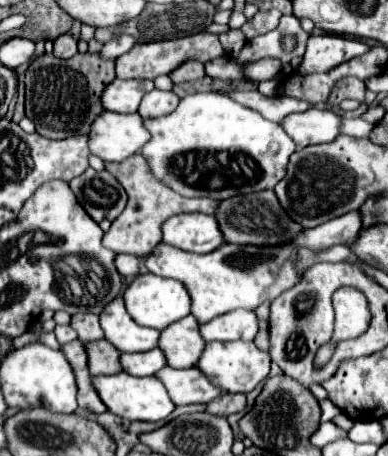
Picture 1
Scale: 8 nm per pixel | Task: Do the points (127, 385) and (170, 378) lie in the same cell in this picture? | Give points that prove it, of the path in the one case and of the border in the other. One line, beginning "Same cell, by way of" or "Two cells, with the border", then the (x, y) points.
Two cells, with the border (155, 375), (167, 389), (173, 404), (176, 405)

